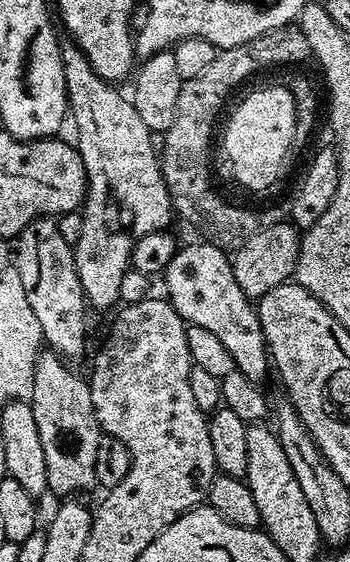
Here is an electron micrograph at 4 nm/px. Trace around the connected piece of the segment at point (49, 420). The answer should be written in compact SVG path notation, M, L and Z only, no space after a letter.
M51 350L41 354L36 359L34 390L30 401L38 417L38 438L42 438L42 450L45 451L48 489L52 494L60 496L59 498L69 497L75 493L74 490L84 490L95 483L95 458L102 435L89 381L85 377L83 380L72 368L75 367L69 366Z

